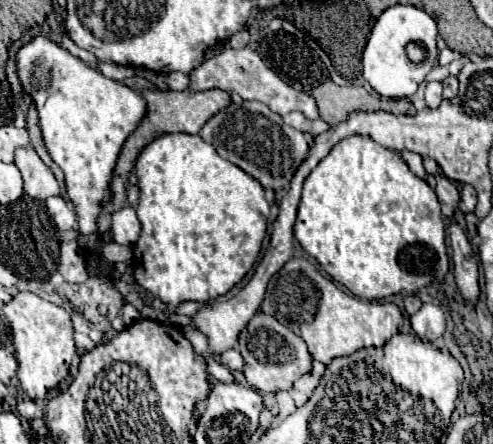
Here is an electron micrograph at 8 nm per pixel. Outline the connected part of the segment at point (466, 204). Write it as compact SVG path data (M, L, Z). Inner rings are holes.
M468 184L462 186L458 208L460 208L464 214L466 214L466 212L474 212L474 208L476 208L476 192L474 192L472 186L468 186Z

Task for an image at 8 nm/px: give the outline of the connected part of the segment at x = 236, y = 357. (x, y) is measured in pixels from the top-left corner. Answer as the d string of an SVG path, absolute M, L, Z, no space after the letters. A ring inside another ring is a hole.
M226 350L226 352L222 352L222 354L220 354L220 362L222 362L224 366L228 366L232 372L234 372L234 370L240 372L242 366L244 366L242 356L240 356L238 350Z

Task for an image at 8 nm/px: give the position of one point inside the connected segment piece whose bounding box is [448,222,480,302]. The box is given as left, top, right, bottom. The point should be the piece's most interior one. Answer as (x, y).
(465, 268)

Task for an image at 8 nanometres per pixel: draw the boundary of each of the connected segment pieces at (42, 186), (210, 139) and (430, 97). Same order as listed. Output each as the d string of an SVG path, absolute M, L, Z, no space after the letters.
M18 148L14 164L22 172L24 190L36 200L46 200L50 196L60 196L60 186L54 174L46 168L34 148Z
M244 100L242 104L230 104L218 114L214 114L200 130L200 138L216 148L216 152L238 164L244 172L254 176L264 188L276 192L288 190L292 172L302 164L304 152L308 152L308 142L302 132L286 126L280 114L272 112L266 104L256 100Z
M428 82L426 86L426 104L430 108L438 108L442 102L442 84L440 82Z

